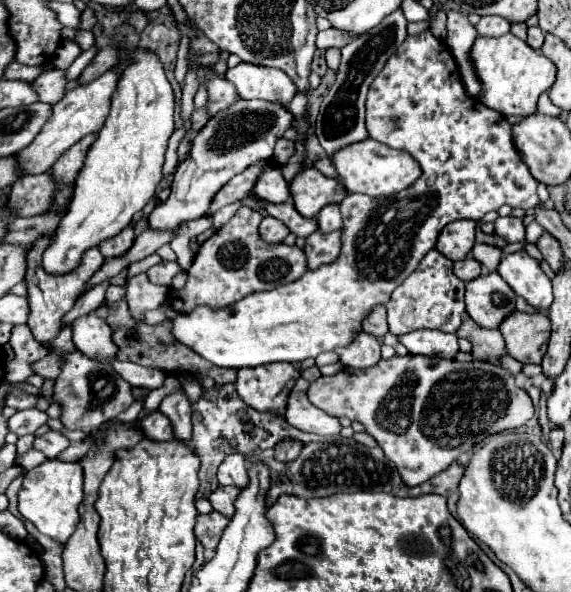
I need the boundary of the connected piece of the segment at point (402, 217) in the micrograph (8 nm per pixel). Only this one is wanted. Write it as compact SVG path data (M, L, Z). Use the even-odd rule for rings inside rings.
M431 32L407 36L399 52L387 60L383 72L373 80L367 96L367 132L373 140L403 150L417 160L423 170L421 178L407 190L389 198L347 194L341 202L343 246L337 260L309 270L299 280L273 288L271 292L245 296L239 304L223 308L221 312L195 308L195 312L179 314L173 320L173 334L181 344L193 348L205 360L221 368L255 368L271 362L299 364L307 358L317 358L321 352L349 346L363 330L363 320L373 308L377 304L387 304L391 292L403 284L417 268L419 260L435 248L437 236L445 224L459 219L481 220L487 212L499 210L503 204L527 210L539 202L537 180L513 146L511 124L499 112L481 104L479 98L467 94L451 50Z

